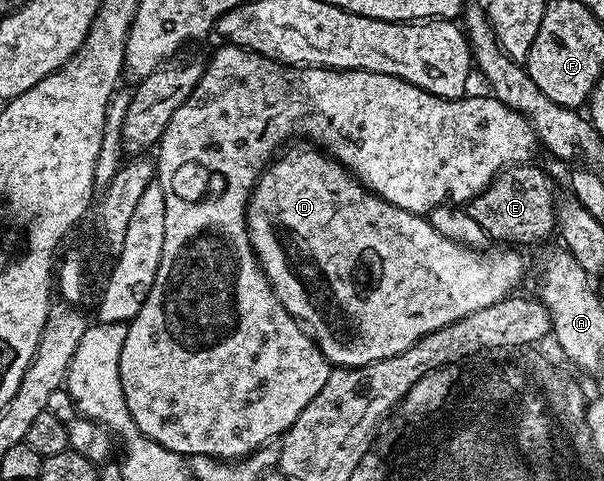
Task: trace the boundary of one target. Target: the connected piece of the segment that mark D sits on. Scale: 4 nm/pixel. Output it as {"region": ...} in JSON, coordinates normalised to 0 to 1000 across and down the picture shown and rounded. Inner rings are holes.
{"region":[[[505,293],[467,312],[425,370],[425,380],[419,387],[419,401],[412,407],[409,478],[419,522],[425,530],[425,545],[437,559],[462,626],[475,642],[475,651],[482,651],[482,659],[517,696],[520,713],[553,765],[614,759],[616,753],[654,742],[656,736],[674,728],[677,719],[687,717],[704,694],[733,684],[735,678],[743,678],[750,669],[760,667],[762,661],[773,659],[786,644],[805,642],[810,634],[820,634],[821,628],[829,628],[848,615],[858,603],[854,597],[861,593],[863,578],[869,572],[869,538],[856,524],[861,520],[843,509],[823,509],[818,511],[818,522],[810,522],[811,518],[795,522],[791,516],[770,514],[763,505],[733,493],[733,484],[727,484],[712,468],[705,449],[682,447],[634,418],[616,397],[609,397],[556,331],[545,328],[536,314]]]}

